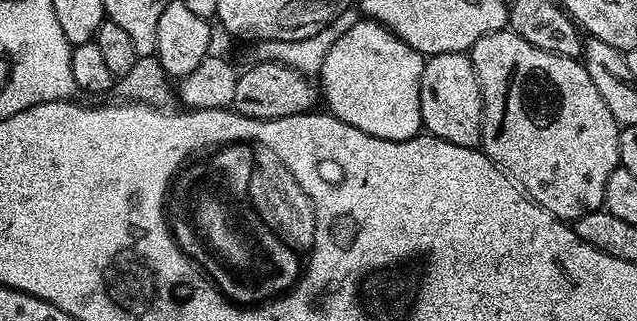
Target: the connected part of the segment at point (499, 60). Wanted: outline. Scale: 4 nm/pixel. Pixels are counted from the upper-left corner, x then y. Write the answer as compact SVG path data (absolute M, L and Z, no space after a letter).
M508 28L483 35L483 39L474 43L471 56L481 84L480 148L485 156L505 170L536 205L542 205L560 221L572 223L602 208L607 179L621 164L621 129L611 111L607 111L603 95L591 83L584 64L575 57L539 51L539 47L531 47L527 39Z

